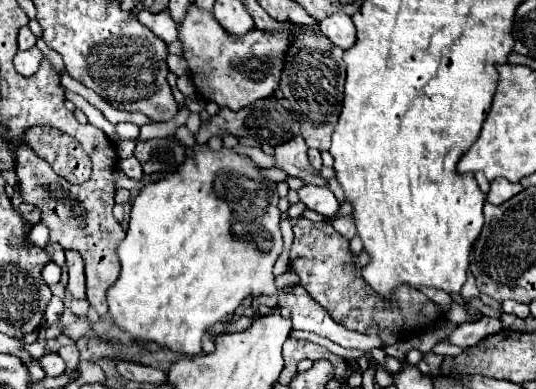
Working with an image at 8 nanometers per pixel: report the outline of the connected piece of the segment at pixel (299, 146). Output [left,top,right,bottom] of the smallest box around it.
[275,136,329,186]

